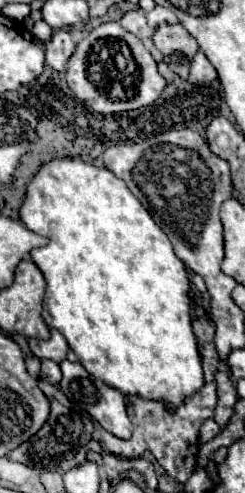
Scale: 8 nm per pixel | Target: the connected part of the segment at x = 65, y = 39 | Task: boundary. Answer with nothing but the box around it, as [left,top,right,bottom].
[46,31,76,71]

